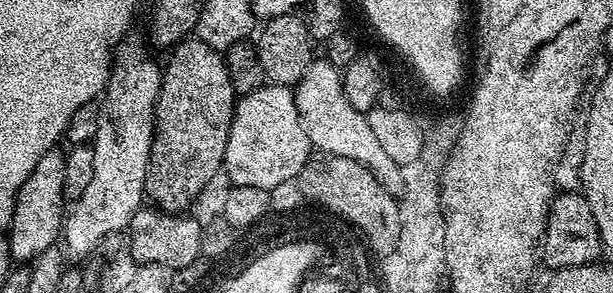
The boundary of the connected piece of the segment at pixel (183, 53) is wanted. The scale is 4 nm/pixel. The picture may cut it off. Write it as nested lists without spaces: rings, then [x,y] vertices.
[[[187,37],[181,43],[175,43],[169,55],[170,60],[164,63],[160,93],[154,106],[154,140],[146,174],[146,195],[158,210],[182,213],[190,209],[186,207],[192,206],[194,198],[223,170],[236,92],[229,79],[223,52],[210,48],[204,41]]]

